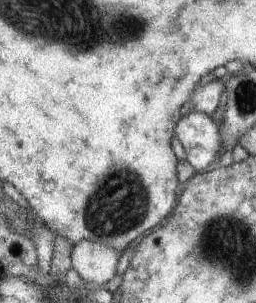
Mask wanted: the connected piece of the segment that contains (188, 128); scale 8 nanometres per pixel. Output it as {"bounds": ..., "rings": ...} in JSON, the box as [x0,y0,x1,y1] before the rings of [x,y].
{"bounds":[175,111,220,172],"rings":[[[191,111],[181,117],[175,127],[175,136],[184,147],[186,161],[192,165],[194,171],[205,172],[210,163],[219,155],[220,131],[213,117]]]}

